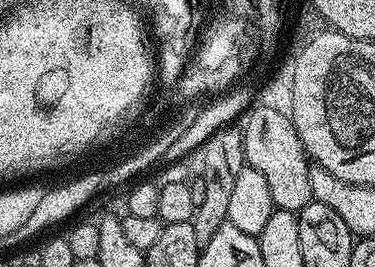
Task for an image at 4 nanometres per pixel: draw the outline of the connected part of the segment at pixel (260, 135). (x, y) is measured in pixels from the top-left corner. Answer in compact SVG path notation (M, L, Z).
M256 104L246 114L246 119L247 122L241 125L246 164L264 177L276 209L300 213L312 201L309 187L312 162L301 143L301 135L297 135L297 127L293 127L284 110L274 110L261 104Z

